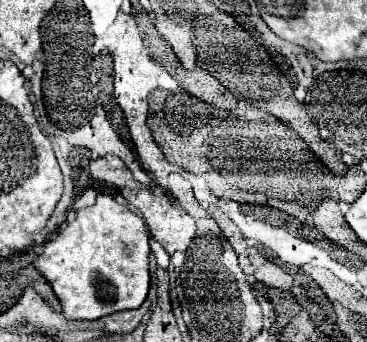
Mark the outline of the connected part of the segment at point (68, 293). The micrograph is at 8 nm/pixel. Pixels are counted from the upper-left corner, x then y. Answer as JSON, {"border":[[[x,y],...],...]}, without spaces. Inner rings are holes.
{"border":[[[98,194],[96,204],[78,210],[76,218],[62,224],[44,244],[44,252],[34,260],[34,266],[52,286],[66,320],[98,320],[120,310],[134,310],[146,300],[150,288],[150,250],[162,267],[162,258],[158,258],[162,256],[155,254],[162,254],[164,246],[148,232],[140,211],[136,215],[112,196]],[[122,246],[134,246],[134,250],[124,254]]]}

